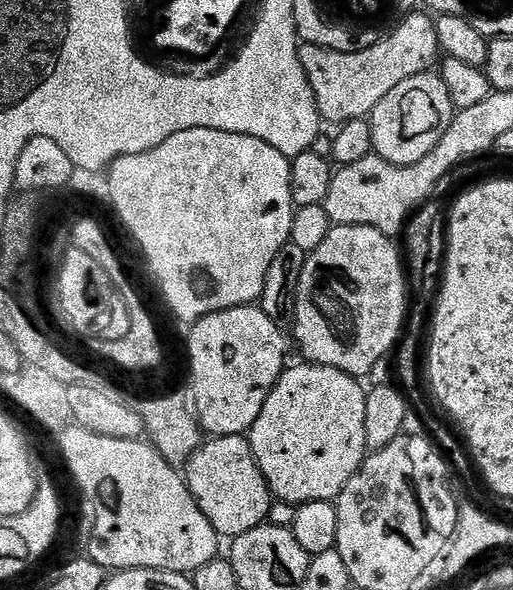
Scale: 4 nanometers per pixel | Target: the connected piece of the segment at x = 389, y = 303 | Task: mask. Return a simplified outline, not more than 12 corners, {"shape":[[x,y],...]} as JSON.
{"shape":[[334,225],[292,316],[305,362],[366,377],[399,346],[391,236]]}

